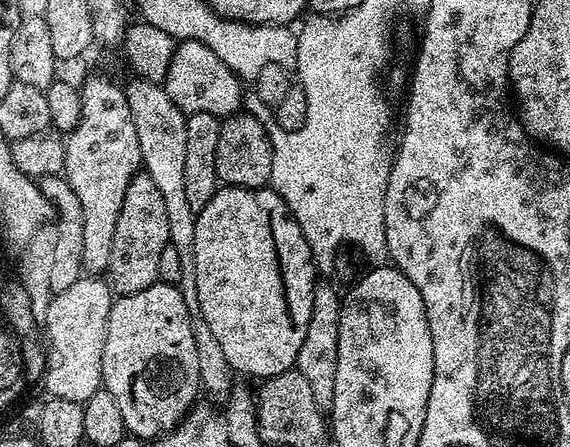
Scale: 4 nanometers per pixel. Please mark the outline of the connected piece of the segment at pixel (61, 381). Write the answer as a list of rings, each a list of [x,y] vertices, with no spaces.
[[[79,276],[72,285],[57,291],[53,297],[46,310],[46,322],[44,318],[44,338],[48,343],[45,393],[60,400],[87,402],[103,385],[102,353],[112,305],[112,290],[101,277]]]

